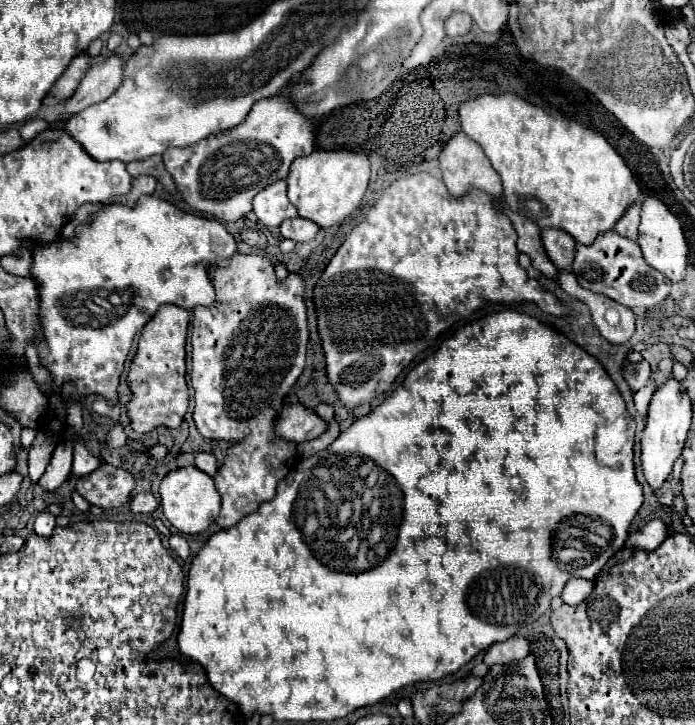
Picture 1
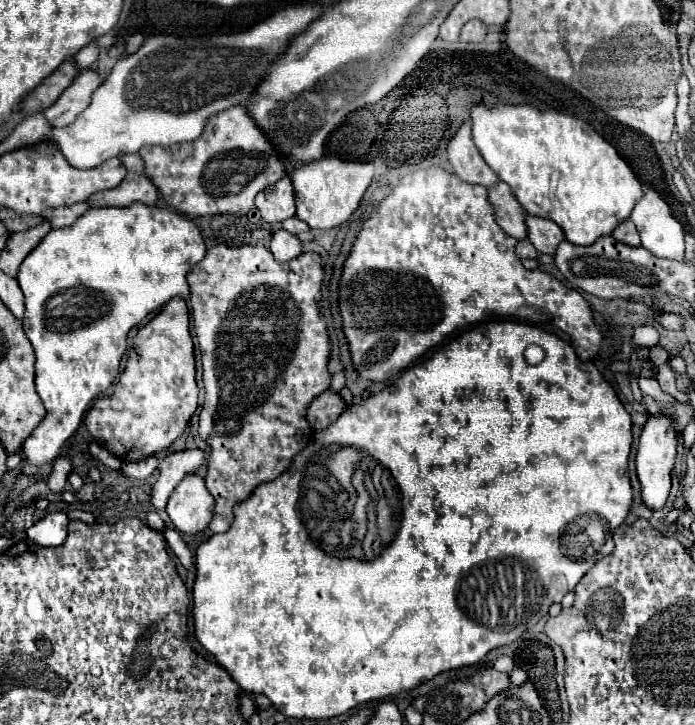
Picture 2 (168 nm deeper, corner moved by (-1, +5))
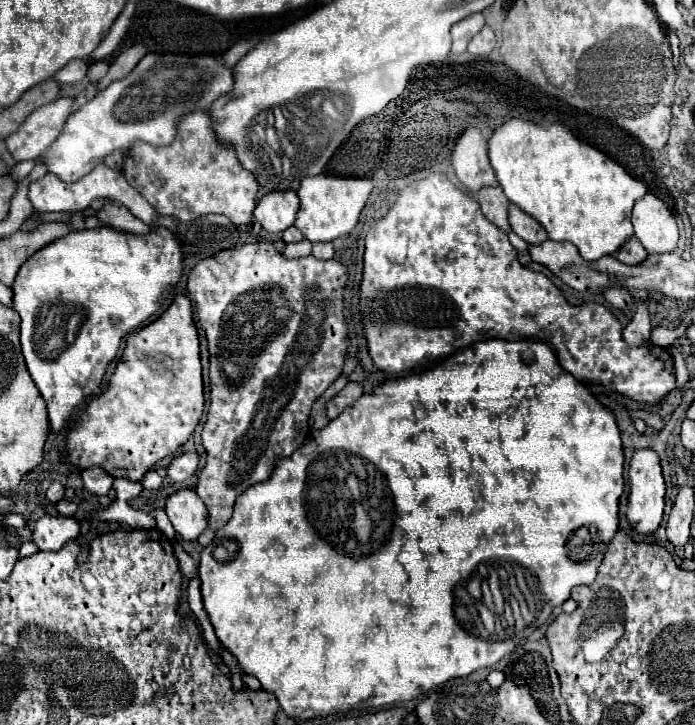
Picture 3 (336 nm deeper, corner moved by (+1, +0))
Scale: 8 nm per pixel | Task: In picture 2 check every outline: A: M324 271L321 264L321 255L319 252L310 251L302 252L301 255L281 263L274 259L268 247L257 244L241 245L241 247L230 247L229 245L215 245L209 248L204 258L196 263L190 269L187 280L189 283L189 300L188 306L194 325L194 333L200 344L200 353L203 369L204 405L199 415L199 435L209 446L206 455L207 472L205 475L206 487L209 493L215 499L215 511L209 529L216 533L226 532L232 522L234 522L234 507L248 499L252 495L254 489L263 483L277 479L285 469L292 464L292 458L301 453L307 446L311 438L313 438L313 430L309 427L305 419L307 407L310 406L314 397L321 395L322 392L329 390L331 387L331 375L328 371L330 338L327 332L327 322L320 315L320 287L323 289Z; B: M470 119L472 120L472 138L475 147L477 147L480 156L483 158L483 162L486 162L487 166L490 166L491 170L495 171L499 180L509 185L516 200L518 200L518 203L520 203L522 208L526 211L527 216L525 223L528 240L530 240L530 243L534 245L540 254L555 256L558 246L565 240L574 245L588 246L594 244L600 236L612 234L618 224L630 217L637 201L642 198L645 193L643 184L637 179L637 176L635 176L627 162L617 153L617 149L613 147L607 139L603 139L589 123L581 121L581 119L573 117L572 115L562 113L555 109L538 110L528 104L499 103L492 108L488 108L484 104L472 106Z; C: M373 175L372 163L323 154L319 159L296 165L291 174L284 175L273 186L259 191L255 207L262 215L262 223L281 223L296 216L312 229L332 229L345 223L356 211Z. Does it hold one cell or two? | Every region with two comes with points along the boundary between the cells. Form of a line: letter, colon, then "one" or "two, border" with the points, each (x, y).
A: one
B: two, border (527, 215), (530, 214), (553, 220), (563, 230), (565, 239)
C: two, border (289, 174), (294, 193), (295, 215)

